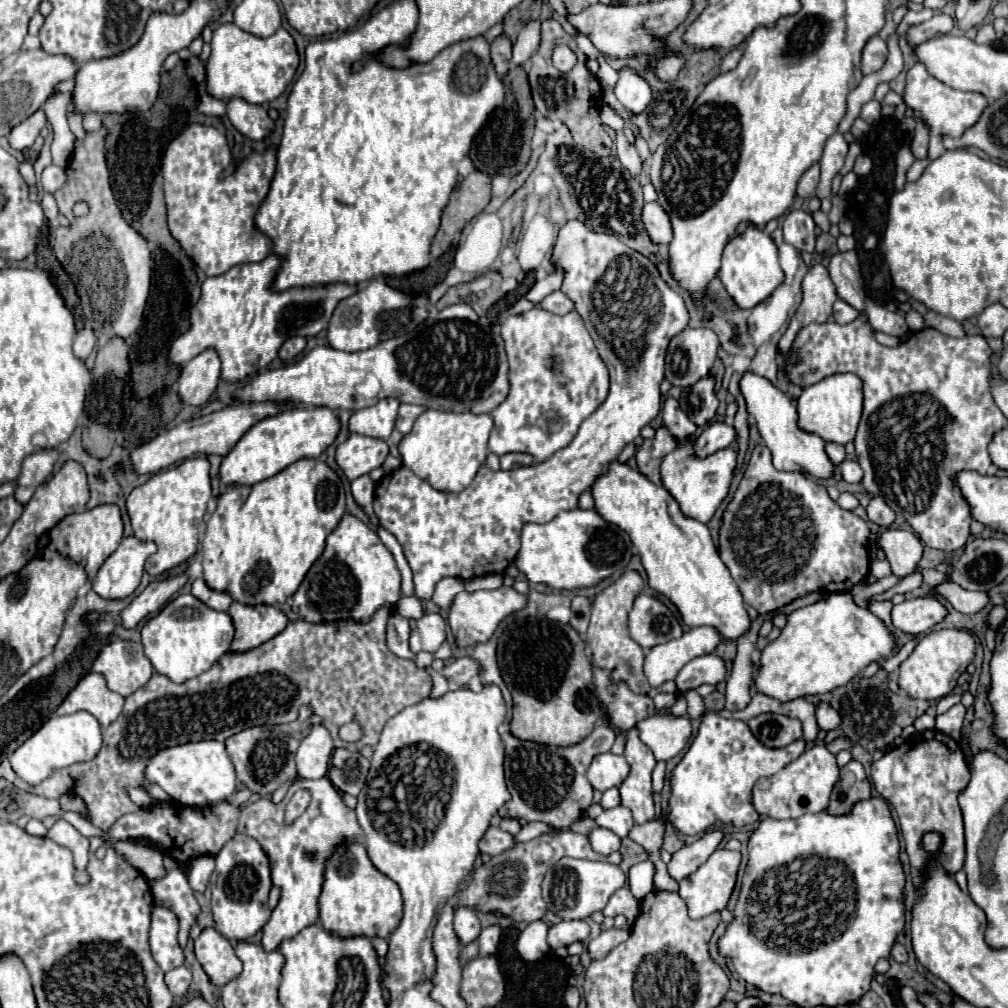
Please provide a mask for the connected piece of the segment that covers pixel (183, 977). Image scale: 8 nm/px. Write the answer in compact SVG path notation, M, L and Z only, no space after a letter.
M176 967L176 969L166 973L166 985L168 985L168 989L172 991L174 997L184 995L188 985L190 985L190 981L192 981L192 973L186 967Z

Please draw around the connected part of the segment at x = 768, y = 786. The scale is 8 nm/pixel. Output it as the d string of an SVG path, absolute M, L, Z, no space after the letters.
M814 745L776 775L760 777L756 781L752 789L754 809L760 813L760 817L772 819L796 819L806 813L824 811L828 807L828 797L838 781L838 771L836 757L824 745Z

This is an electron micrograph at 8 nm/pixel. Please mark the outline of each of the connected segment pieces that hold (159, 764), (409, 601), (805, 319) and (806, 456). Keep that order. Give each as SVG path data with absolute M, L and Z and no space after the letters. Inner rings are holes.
M196 741L188 745L178 745L172 749L160 749L156 757L150 757L144 775L150 783L160 785L174 801L190 807L204 807L236 793L234 765L220 741Z
M416 595L400 597L396 603L396 613L400 613L402 617L408 617L408 619L420 619L424 615L420 599Z
M812 265L802 281L802 301L796 313L790 319L786 333L782 335L778 347L786 357L792 349L794 337L798 331L810 323L824 323L832 315L832 305L838 299L836 287L830 281L830 275L824 265Z
M744 373L742 381L740 381L740 389L744 393L748 413L756 419L760 437L764 439L768 449L772 451L776 469L780 469L780 471L802 471L804 475L812 475L816 479L834 477L834 471L838 467L832 465L828 453L824 451L826 441L814 433L806 433L798 427L796 407L792 405L792 401L782 391L778 391L768 379L758 377L754 373Z

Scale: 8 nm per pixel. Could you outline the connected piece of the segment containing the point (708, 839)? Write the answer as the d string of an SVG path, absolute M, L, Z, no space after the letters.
M712 831L700 837L698 841L674 851L668 863L668 875L674 877L676 881L682 881L690 873L694 873L718 849L720 841L722 841L722 833Z

